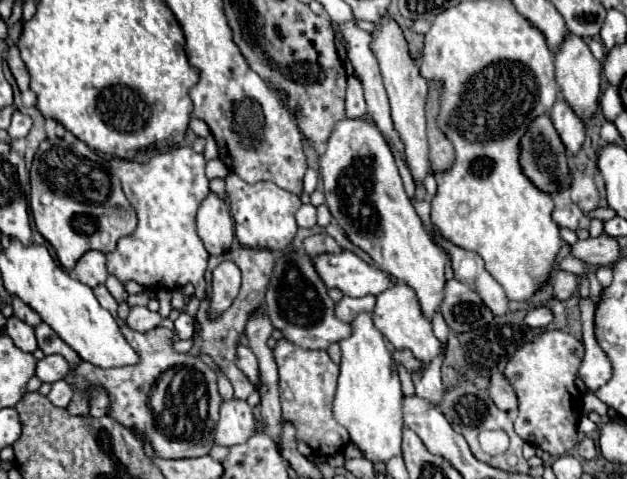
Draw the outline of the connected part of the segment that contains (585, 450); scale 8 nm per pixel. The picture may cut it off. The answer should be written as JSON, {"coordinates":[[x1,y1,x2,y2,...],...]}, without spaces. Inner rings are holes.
{"coordinates":[[583,438,583,440,579,442,579,456,585,458,585,460,591,460,591,458,595,458,595,454,597,454,595,442,593,442,591,438]]}

